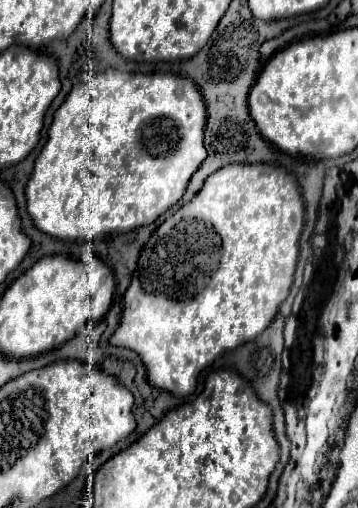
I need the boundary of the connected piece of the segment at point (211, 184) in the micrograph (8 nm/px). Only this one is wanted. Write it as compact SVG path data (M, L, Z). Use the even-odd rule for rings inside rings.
M226 165L226 167L218 169L218 173L212 173L206 179L206 185L196 193L196 197L190 203L186 203L184 207L180 207L172 217L168 217L144 243L144 249L138 257L138 267L132 273L130 285L124 293L124 311L122 311L118 329L110 337L110 345L136 351L144 359L146 377L148 377L150 385L164 389L168 393L180 395L180 397L190 395L196 389L198 375L204 367L208 367L220 353L232 351L236 347L240 347L242 343L256 339L274 319L280 303L288 297L292 281L294 281L302 225L304 225L304 203L302 203L300 191L298 191L298 183L296 183L296 177L292 173L284 171L284 167L276 167L276 165Z

